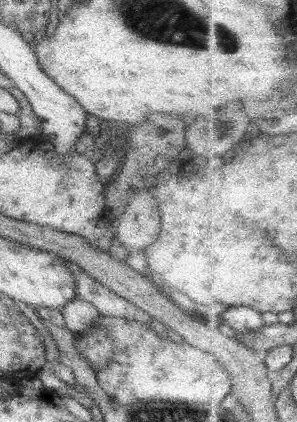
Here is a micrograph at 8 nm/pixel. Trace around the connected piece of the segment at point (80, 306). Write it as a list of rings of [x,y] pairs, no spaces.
[[[75,297],[71,301],[67,301],[61,309],[58,309],[62,315],[64,327],[73,335],[85,333],[95,321],[100,319],[100,313],[94,305]]]

